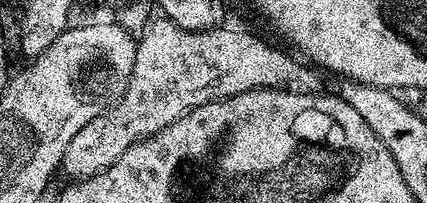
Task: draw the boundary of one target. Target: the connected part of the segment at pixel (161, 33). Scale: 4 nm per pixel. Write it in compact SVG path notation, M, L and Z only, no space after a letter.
M165 19L151 20L145 32L137 38L136 63L132 67L132 75L128 79L124 95L110 108L96 115L92 123L80 127L80 131L72 135L72 143L68 143L62 156L61 172L63 174L66 172L70 179L91 177L116 163L116 159L120 159L120 155L124 155L128 147L150 137L153 133L158 133L188 111L209 101L222 101L225 97L251 93L253 89L288 89L291 93L318 93L321 90L323 74L317 68L303 63L297 56L289 57L254 33L245 33L242 29L222 28L199 31L185 29Z

